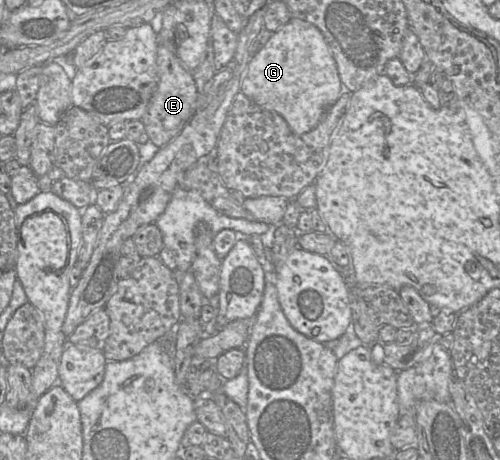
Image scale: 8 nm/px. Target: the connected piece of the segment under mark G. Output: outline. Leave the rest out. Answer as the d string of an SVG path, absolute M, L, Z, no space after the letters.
M292 18L250 60L240 91L258 106L281 115L294 134L302 135L319 124L345 90L322 32L307 21Z

